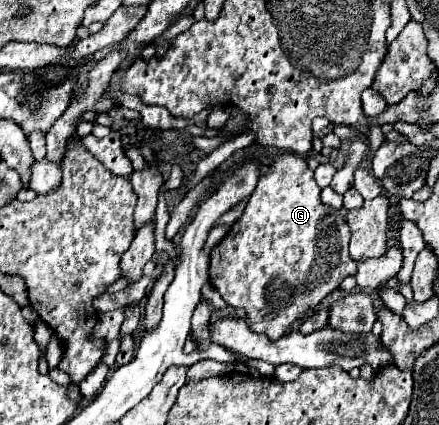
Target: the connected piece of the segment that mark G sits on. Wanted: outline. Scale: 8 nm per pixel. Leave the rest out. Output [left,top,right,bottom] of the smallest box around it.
[211,153,357,339]

